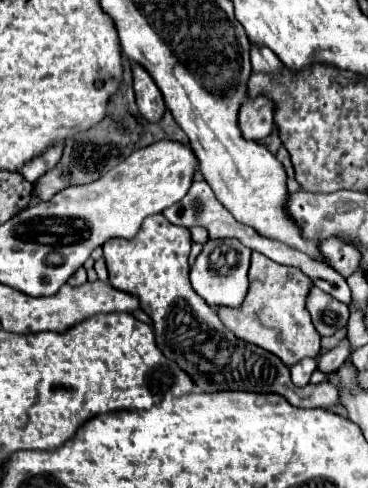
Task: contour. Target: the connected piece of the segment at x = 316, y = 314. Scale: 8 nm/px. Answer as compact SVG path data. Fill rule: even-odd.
M311 288L307 298L307 310L313 318L313 324L321 336L333 336L337 330L345 328L349 320L349 308L335 298L329 298L323 290Z

